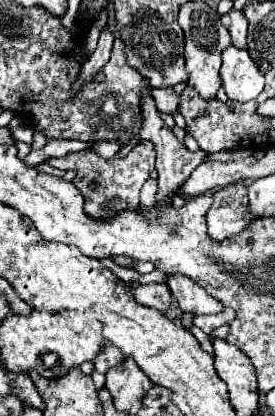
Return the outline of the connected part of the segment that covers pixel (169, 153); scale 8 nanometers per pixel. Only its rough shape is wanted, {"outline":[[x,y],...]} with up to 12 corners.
{"outline":[[142,87],[140,137],[156,149],[158,207],[210,153],[188,151]]}

